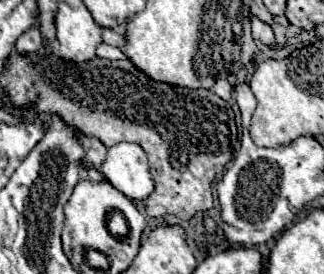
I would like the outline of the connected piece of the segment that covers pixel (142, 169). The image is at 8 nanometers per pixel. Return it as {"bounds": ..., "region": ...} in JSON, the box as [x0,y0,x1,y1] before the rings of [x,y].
{"bounds":[100,143,154,201],"region":[[[116,143],[108,147],[100,171],[132,201],[144,201],[154,191],[148,157],[136,143]]]}

